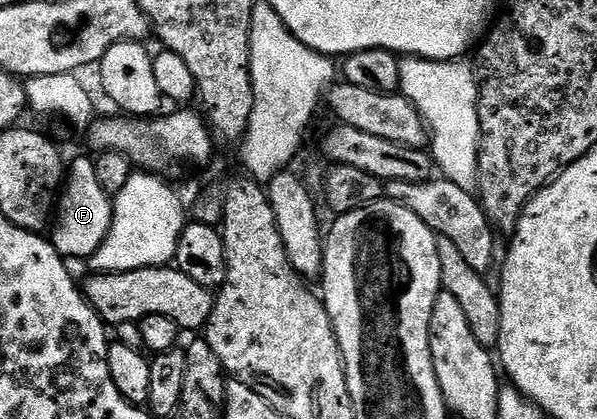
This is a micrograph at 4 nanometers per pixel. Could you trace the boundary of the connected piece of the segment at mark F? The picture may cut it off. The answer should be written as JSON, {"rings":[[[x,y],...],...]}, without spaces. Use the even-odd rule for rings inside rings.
{"rings":[[[88,155],[87,157],[78,156],[72,162],[70,160],[60,195],[56,200],[52,227],[48,232],[48,239],[54,249],[63,258],[69,258],[71,261],[72,259],[85,261],[94,256],[96,250],[100,250],[104,238],[108,238],[108,230],[112,226],[113,217],[112,198],[102,189],[100,181],[96,179],[96,166],[93,159]]]}

